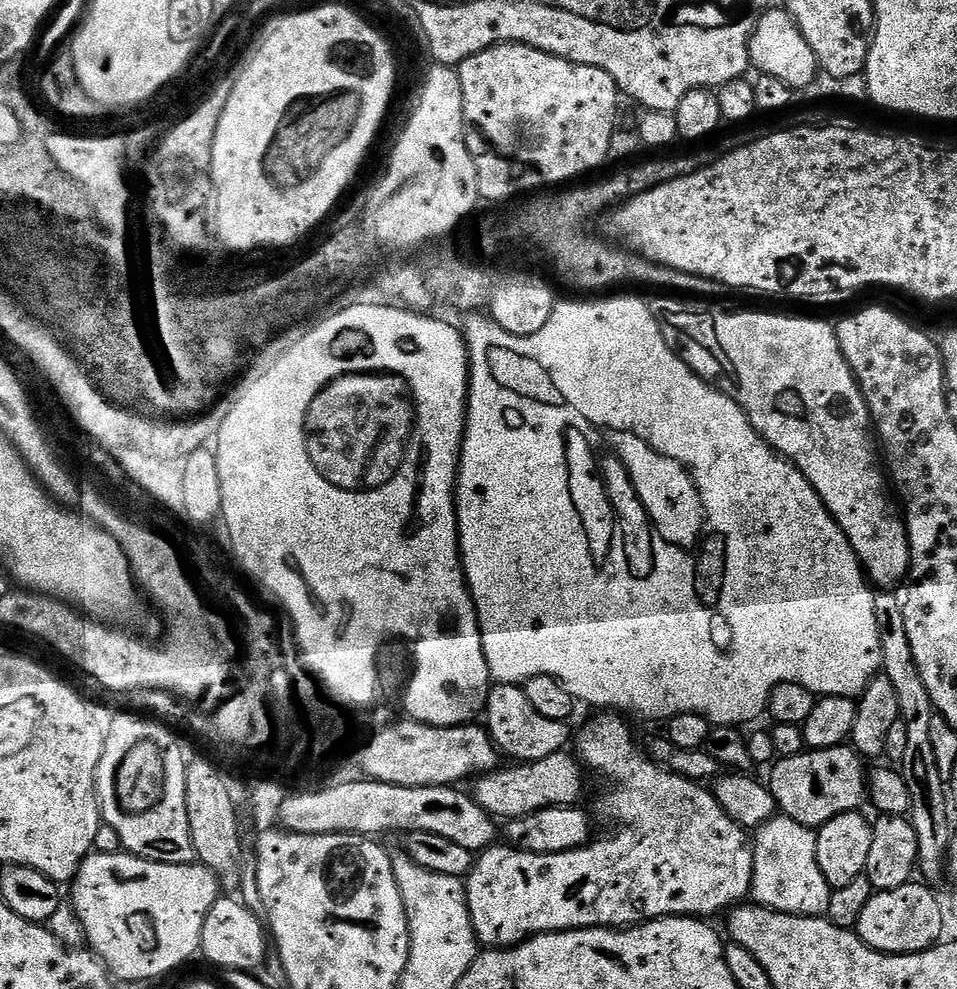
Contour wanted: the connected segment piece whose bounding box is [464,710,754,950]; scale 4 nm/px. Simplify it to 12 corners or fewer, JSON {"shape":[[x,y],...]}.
{"shape":[[604,710],[574,752],[613,836],[493,846],[477,941],[712,918],[754,844],[703,783]]}

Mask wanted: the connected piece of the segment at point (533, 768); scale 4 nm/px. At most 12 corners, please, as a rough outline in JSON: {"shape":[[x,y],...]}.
{"shape":[[571,751],[475,781],[497,821],[572,806],[585,773]]}

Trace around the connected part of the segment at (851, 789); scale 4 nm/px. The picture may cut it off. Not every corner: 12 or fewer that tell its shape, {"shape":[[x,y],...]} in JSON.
{"shape":[[851,746],[779,757],[766,783],[783,815],[818,830],[865,803]]}

